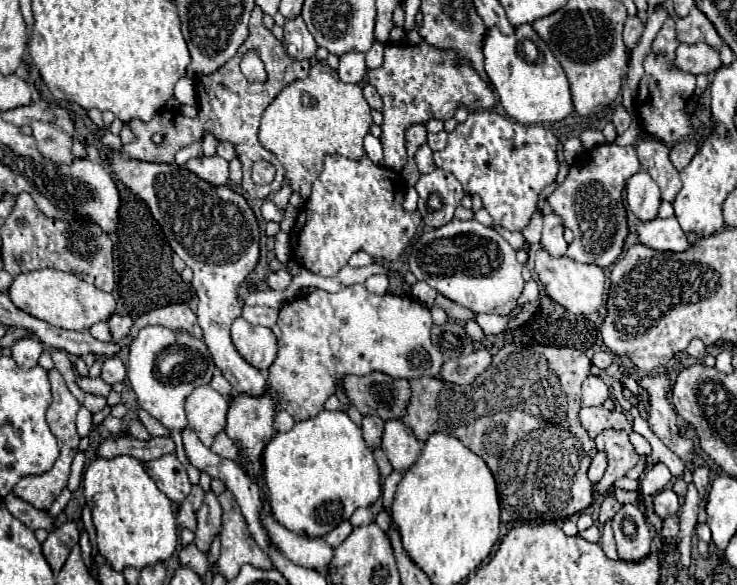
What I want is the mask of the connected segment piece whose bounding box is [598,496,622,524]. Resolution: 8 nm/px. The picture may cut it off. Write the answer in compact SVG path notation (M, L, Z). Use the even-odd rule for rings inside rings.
M606 496L606 498L604 498L604 502L602 502L602 506L600 506L600 514L598 514L598 520L604 524L606 520L613 518L621 507L622 505L616 501L615 498L612 496Z

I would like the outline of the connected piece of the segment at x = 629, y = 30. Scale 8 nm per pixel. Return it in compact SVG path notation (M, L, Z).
M628 16L626 26L624 26L624 44L626 44L628 50L632 50L638 44L642 32L644 32L644 24L640 22L640 18L638 16Z

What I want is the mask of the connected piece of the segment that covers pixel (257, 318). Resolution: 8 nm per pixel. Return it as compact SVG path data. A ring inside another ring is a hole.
M244 306L242 318L248 320L250 324L260 324L260 326L272 328L276 324L278 310L276 308L268 308L268 306Z

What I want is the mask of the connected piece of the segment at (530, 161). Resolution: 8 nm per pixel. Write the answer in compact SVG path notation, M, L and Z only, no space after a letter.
M472 112L464 124L458 124L456 130L448 134L446 148L434 152L434 160L438 168L452 172L460 180L466 194L478 194L482 198L482 204L496 226L520 232L528 224L532 212L536 210L540 192L556 180L558 174L556 146L558 146L556 136L544 126L538 124L524 126L520 122L502 118L494 112Z

